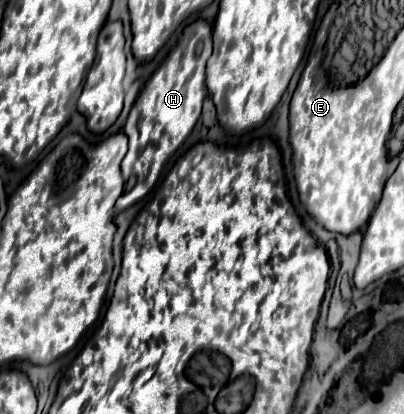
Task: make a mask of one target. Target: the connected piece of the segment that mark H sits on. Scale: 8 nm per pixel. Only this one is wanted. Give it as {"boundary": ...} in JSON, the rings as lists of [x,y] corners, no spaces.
{"boundary":[[[198,18],[184,28],[172,52],[166,56],[162,66],[152,74],[152,78],[138,94],[124,126],[130,144],[120,166],[124,176],[124,192],[116,200],[116,212],[122,212],[124,208],[132,206],[152,190],[166,160],[192,132],[196,120],[200,118],[202,100],[206,96],[204,66],[210,52],[212,52],[212,26],[206,20]]]}

